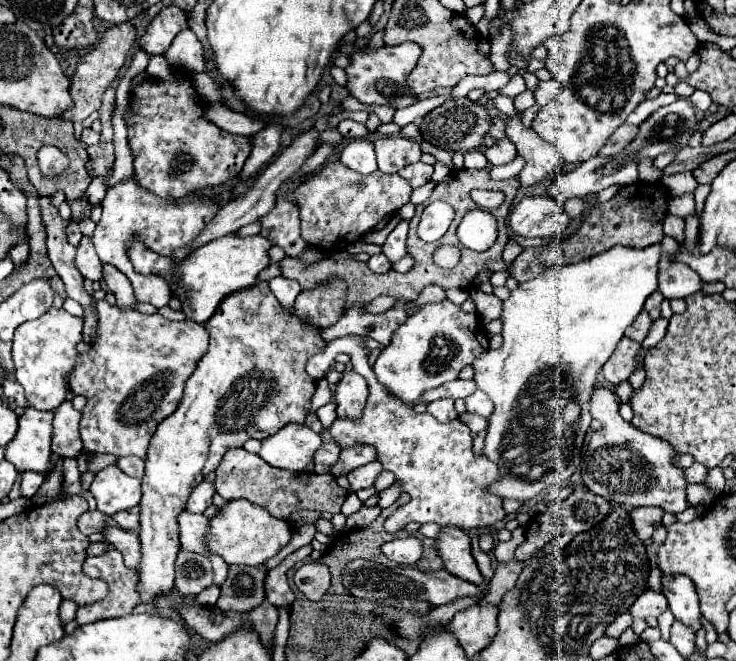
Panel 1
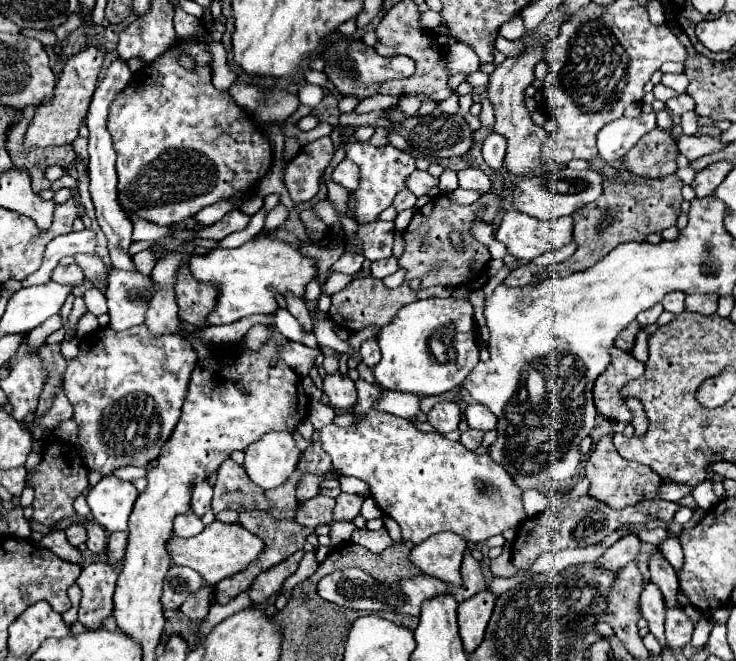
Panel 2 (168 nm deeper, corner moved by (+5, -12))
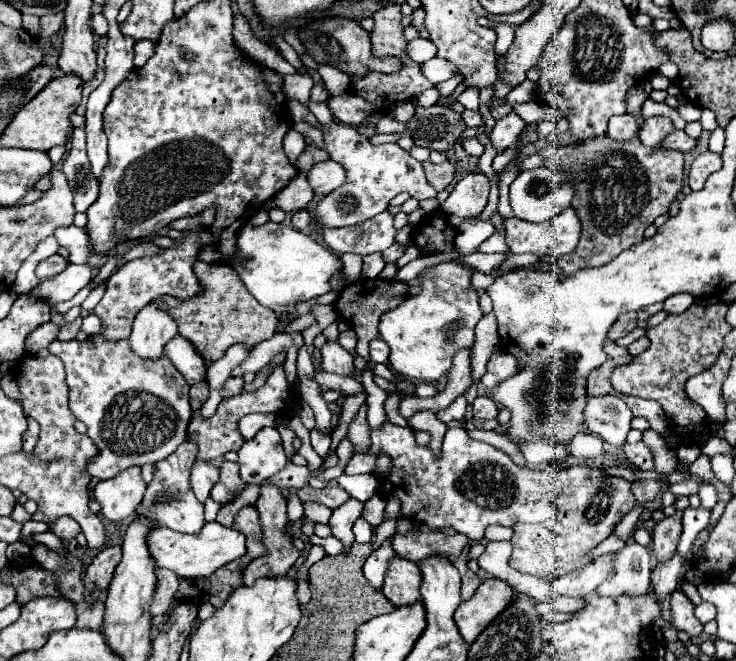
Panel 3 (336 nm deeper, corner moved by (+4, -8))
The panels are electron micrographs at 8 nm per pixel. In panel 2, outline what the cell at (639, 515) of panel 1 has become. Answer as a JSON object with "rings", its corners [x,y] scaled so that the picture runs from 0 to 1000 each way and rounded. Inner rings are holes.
{"rings":[[[860,805],[849,808],[841,820],[836,820],[830,829],[825,829],[825,835],[811,847],[811,856],[836,868],[841,859],[846,859],[849,853],[855,853],[857,847],[865,844],[868,823],[871,820]]]}

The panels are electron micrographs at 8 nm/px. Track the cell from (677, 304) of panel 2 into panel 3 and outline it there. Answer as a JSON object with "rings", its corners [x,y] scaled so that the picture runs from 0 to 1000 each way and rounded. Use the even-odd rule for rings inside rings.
{"rings":[[[916,445],[908,454],[902,454],[902,469],[908,475],[924,475],[932,466],[938,466],[940,457],[943,457],[943,448],[940,445]]]}

